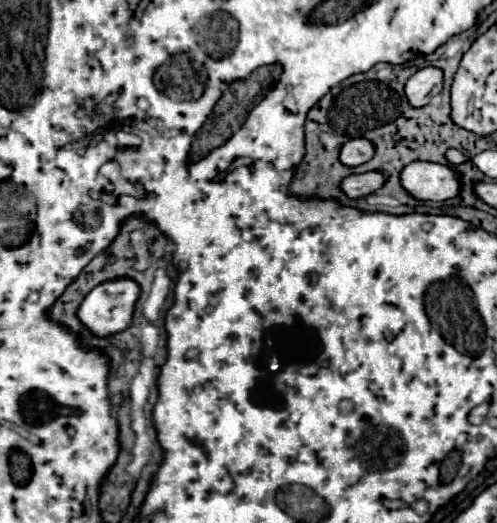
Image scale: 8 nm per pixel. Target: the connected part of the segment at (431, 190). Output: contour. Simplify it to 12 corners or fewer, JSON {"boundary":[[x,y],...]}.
{"boundary":[[412,162],[400,174],[416,200],[448,200],[460,190],[450,166]]}

